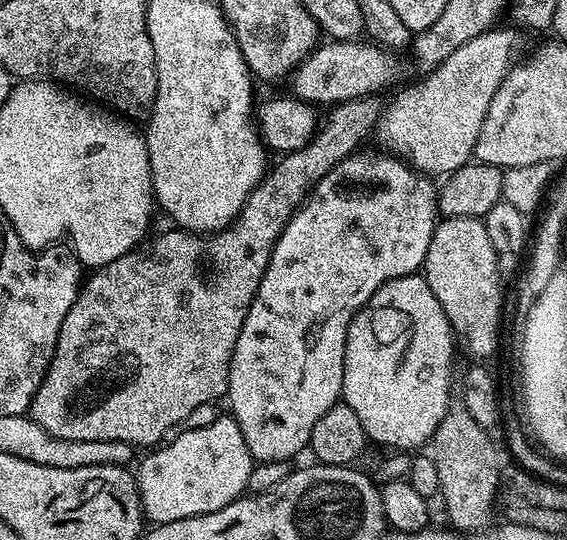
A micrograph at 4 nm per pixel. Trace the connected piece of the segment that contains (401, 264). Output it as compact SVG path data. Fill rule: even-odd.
M386 152L378 154L349 154L340 164L336 164L325 176L315 184L310 191L310 197L302 203L299 210L292 216L292 220L284 228L284 232L276 240L272 256L268 260L268 268L264 272L264 280L260 284L258 294L248 308L248 316L240 328L240 336L236 340L234 355L230 361L230 398L229 413L238 422L240 432L244 432L244 440L251 458L255 463L260 462L290 462L301 450L305 451L310 444L312 428L316 428L316 420L328 412L328 408L339 405L342 398L344 384L344 348L350 321L358 315L358 311L368 304L368 300L388 280L396 280L400 276L417 274L422 269L422 262L426 259L428 244L432 244L432 232L440 221L438 209L439 191L427 175L421 174L408 162L403 162L397 156Z

